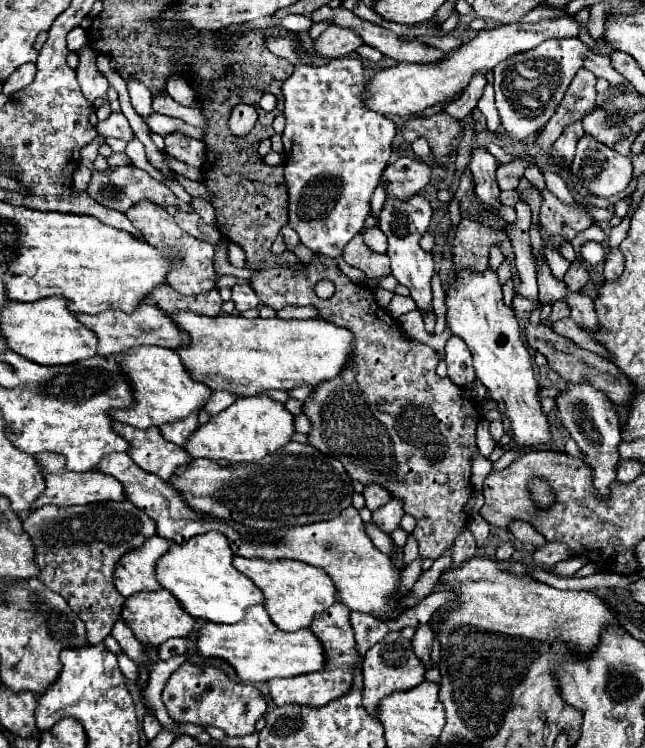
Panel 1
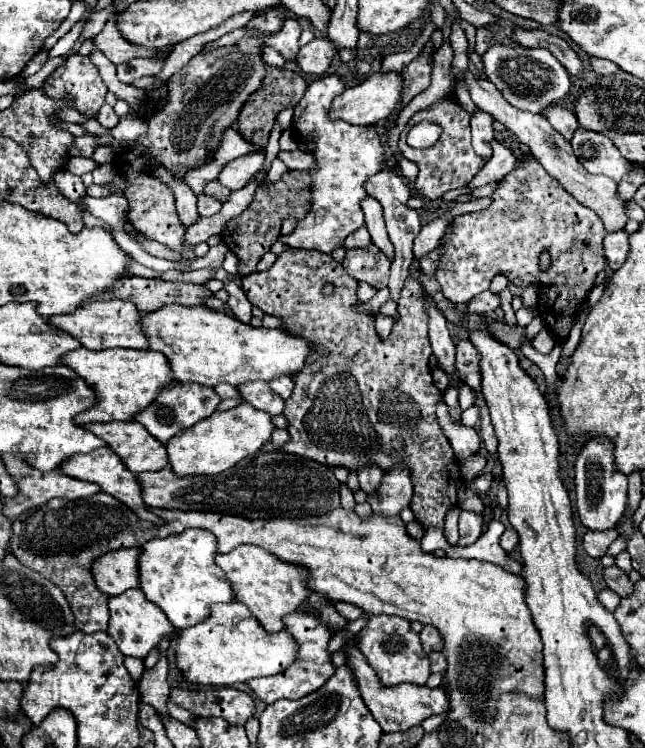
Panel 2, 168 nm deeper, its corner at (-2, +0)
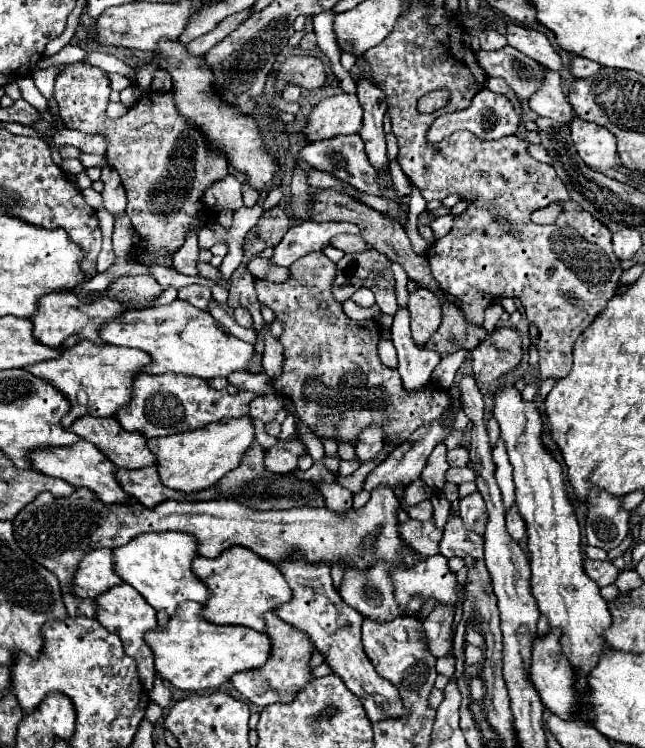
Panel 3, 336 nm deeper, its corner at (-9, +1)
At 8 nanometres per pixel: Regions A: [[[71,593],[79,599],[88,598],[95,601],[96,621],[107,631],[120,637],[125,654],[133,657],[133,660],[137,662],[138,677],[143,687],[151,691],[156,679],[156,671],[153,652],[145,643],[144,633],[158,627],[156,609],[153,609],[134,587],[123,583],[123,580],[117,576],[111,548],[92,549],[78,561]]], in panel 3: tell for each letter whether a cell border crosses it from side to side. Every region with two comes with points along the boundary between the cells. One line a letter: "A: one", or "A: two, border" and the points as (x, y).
A: two, border (122, 583), (108, 588), (93, 599)

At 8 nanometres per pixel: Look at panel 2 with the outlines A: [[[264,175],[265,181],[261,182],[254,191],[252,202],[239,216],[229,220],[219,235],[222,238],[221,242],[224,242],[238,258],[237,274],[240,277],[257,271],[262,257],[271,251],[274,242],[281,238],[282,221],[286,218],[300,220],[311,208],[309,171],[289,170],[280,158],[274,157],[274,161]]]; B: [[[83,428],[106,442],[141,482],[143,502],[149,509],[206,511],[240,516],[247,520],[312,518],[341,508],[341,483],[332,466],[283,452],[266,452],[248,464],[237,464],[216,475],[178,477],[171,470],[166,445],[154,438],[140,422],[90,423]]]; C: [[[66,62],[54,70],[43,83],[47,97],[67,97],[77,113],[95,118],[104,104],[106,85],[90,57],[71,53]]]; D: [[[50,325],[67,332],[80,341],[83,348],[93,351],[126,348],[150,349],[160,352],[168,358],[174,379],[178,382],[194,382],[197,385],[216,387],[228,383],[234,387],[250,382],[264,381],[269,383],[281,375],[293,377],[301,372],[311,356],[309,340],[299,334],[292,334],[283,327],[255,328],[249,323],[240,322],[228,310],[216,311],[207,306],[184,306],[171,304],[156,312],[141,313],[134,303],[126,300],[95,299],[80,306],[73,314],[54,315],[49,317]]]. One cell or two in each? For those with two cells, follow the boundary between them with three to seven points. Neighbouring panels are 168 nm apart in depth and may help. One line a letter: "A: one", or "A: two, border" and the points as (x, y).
A: two, border (288, 170), (275, 181), (265, 181)
B: two, border (168, 465), (166, 464), (154, 471), (144, 471), (137, 475)
C: one
D: two, border (143, 313), (140, 320), (143, 331), (148, 338), (149, 348)

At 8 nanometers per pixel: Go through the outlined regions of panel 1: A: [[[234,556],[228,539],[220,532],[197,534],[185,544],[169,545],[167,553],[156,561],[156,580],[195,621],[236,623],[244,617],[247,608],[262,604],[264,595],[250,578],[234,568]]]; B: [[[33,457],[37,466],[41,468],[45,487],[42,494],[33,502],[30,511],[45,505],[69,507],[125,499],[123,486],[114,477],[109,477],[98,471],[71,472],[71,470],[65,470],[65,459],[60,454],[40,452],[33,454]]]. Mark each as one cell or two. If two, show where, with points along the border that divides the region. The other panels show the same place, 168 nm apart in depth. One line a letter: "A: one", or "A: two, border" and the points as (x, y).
A: one
B: one

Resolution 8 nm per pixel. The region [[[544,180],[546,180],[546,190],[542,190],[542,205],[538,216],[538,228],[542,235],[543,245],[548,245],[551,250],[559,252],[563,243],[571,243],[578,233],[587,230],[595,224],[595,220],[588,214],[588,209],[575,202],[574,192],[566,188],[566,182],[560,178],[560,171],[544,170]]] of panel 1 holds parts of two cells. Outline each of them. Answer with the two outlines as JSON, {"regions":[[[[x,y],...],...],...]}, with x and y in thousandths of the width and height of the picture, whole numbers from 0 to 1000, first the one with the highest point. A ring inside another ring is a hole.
{"regions":[[[[843,227],[842,231],[843,241],[847,241],[848,254],[853,254],[853,257],[856,257],[859,262],[864,262],[867,267],[871,267],[871,270],[879,273],[891,271],[891,263],[887,251],[885,254],[881,254],[881,251],[878,251],[878,243],[868,238],[868,233],[871,233],[871,230]]],[[[840,254],[840,274],[834,289],[834,305],[842,328],[867,337],[873,325],[885,325],[896,311],[922,299],[912,279],[896,271],[879,273],[853,254]]]]}

